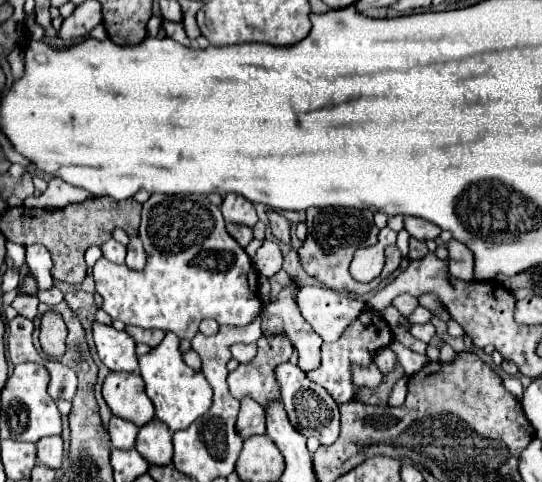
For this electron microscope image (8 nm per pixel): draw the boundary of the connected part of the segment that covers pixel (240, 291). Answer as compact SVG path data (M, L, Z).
M162 193L150 195L150 199L142 205L140 239L148 255L144 271L130 271L125 264L114 264L104 257L94 265L96 291L104 297L102 309L112 319L120 319L126 325L138 325L144 329L156 327L174 331L178 339L192 339L202 319L214 319L220 325L228 327L246 327L258 317L262 307L258 293L258 275L246 251L226 233L222 213L208 201L208 197Z

